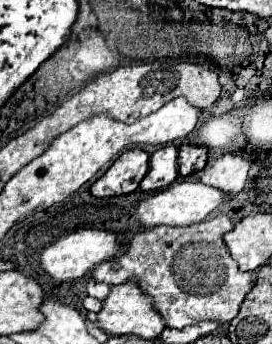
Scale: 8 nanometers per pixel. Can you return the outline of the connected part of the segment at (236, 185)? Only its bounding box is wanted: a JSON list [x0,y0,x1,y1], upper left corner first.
[199,155,249,195]

